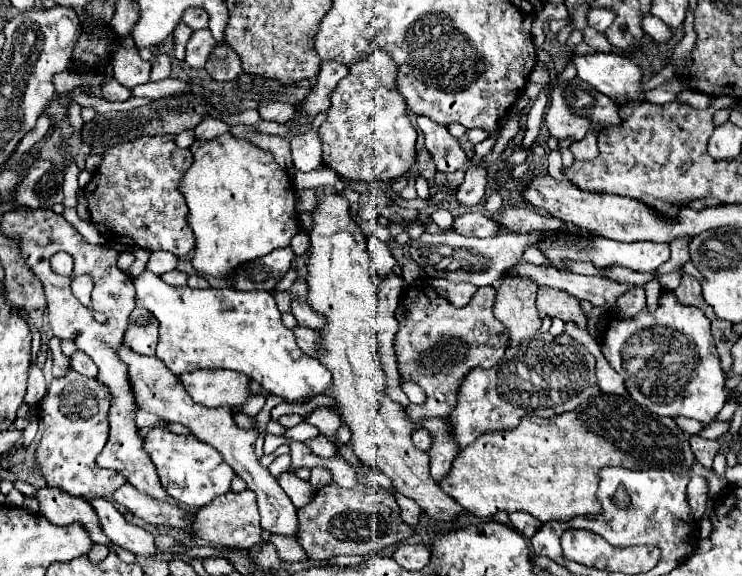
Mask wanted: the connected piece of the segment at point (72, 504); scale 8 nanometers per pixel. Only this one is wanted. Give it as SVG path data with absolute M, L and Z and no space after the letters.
M40 488L34 492L34 498L38 500L40 514L46 516L52 524L66 526L78 522L86 528L86 532L90 532L90 540L96 540L98 544L110 548L111 541L100 530L98 516L94 514L94 508L90 508L88 500L70 496L58 488Z

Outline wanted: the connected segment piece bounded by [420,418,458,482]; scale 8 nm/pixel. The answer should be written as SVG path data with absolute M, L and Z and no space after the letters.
M434 418L424 420L420 426L428 428L432 434L432 446L428 450L430 454L430 474L436 482L442 480L442 476L448 474L452 458L458 454L458 444L454 444L454 434L450 432L450 424L446 424L446 418Z

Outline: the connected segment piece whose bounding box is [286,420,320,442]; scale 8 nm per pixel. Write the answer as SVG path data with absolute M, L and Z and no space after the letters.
M304 420L304 422L300 422L298 426L290 428L290 430L286 432L286 438L292 438L292 440L302 440L302 442L306 442L306 440L310 440L310 438L318 436L318 434L320 434L320 432L318 432L318 428L316 428L316 426L312 426L312 424L308 424L308 422Z

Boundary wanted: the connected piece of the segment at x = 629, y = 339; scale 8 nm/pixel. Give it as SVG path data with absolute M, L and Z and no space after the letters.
M668 290L660 294L660 304L654 312L642 310L630 320L612 318L602 336L602 354L608 364L624 378L630 396L658 416L688 416L702 424L710 424L724 406L724 372L720 368L714 338L710 334L710 320L700 308L682 306Z

